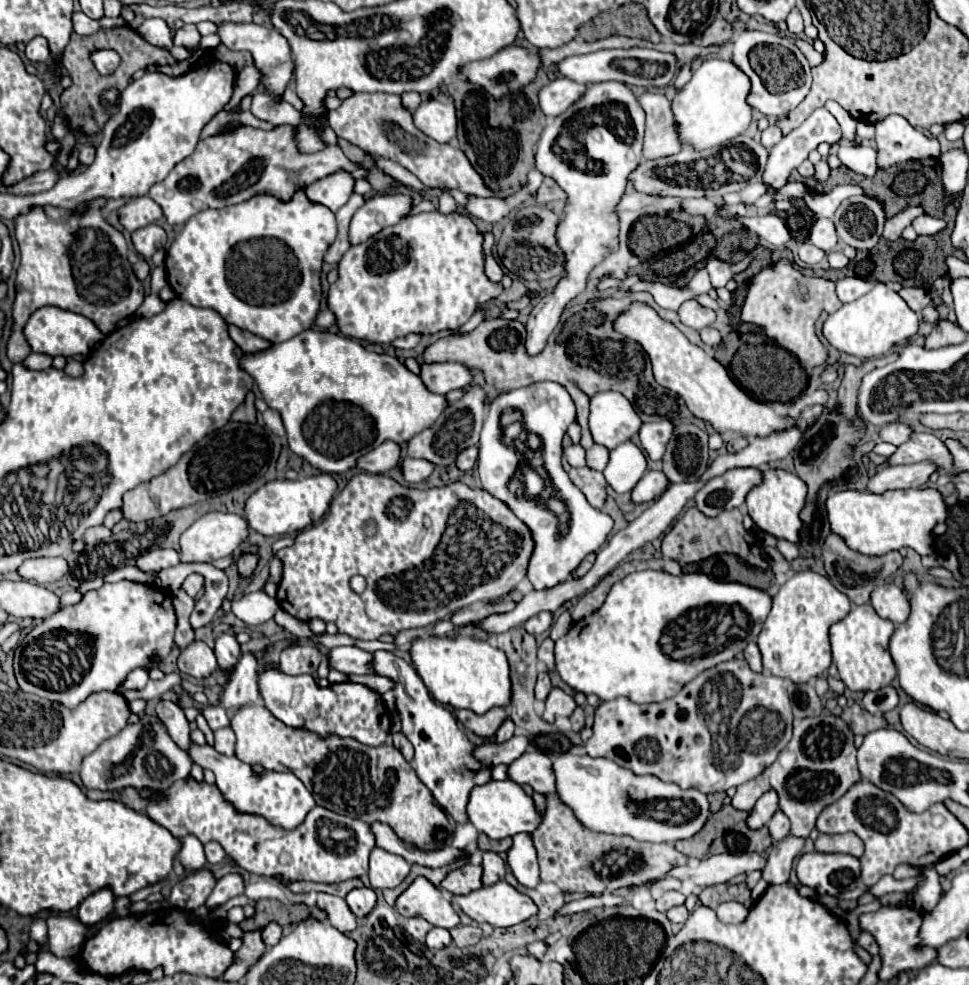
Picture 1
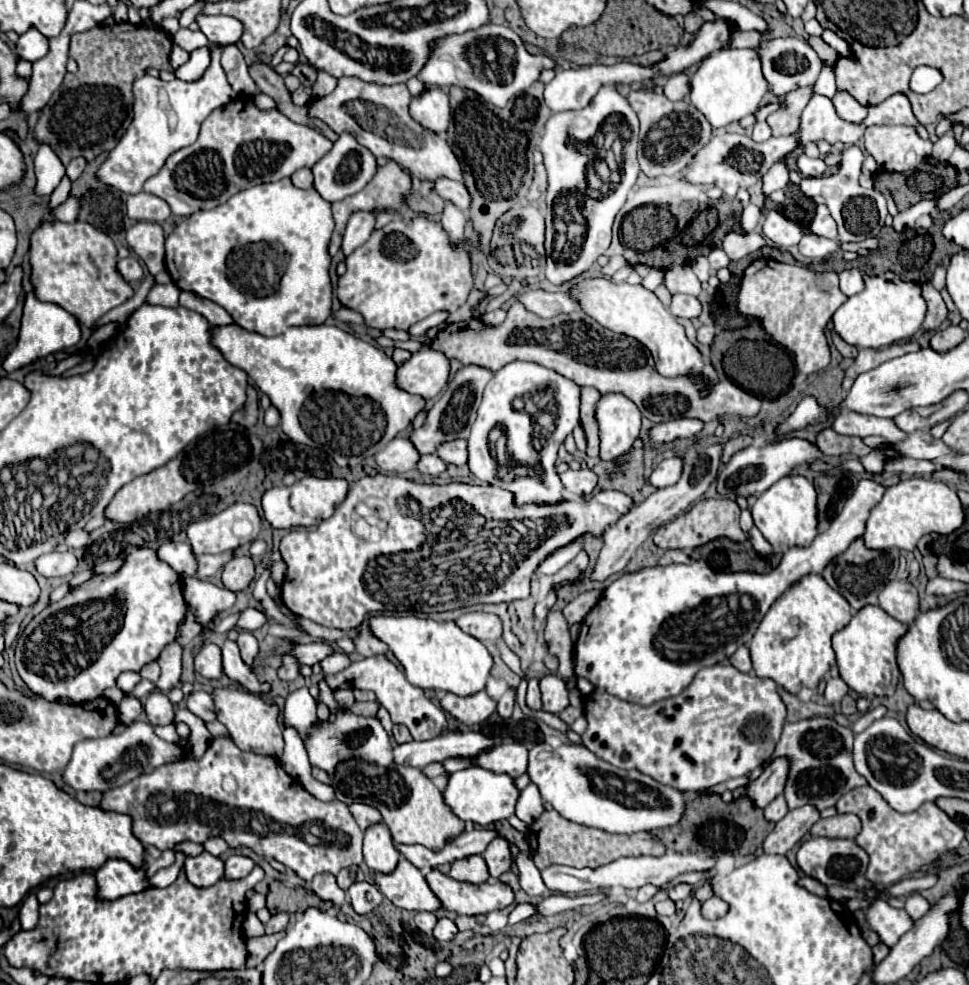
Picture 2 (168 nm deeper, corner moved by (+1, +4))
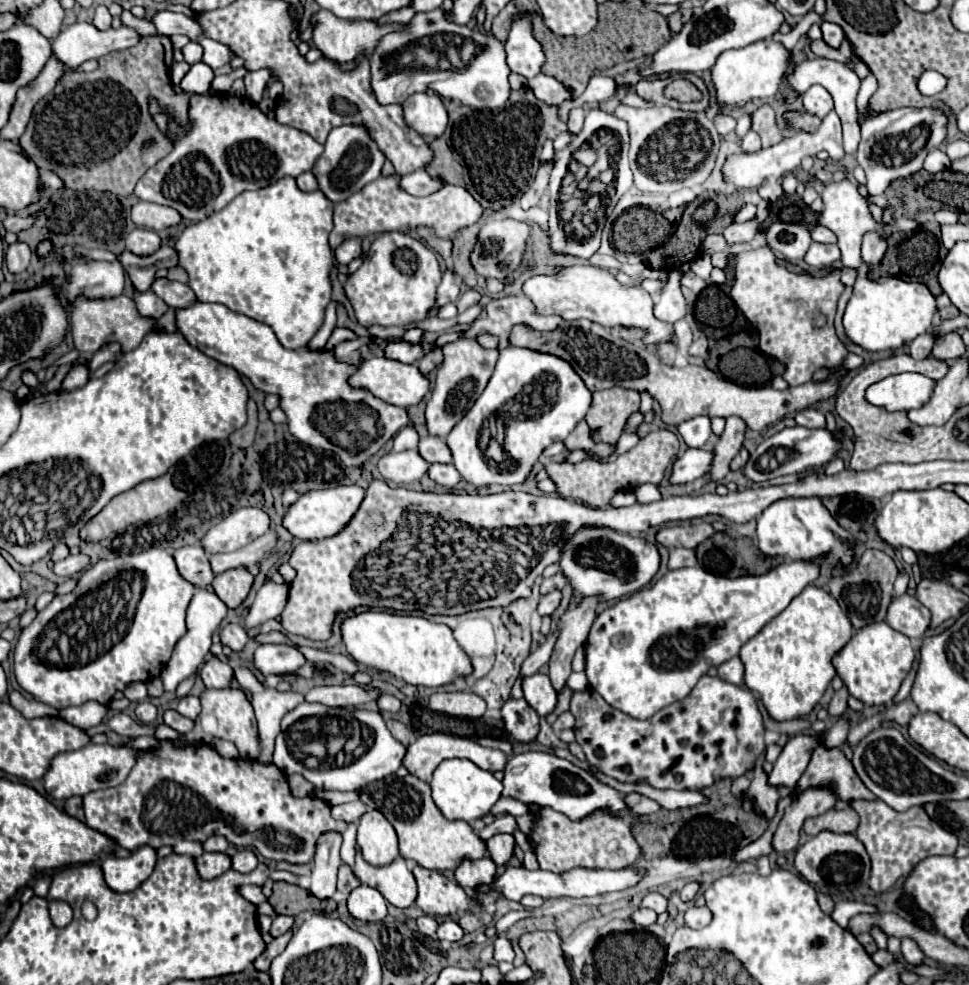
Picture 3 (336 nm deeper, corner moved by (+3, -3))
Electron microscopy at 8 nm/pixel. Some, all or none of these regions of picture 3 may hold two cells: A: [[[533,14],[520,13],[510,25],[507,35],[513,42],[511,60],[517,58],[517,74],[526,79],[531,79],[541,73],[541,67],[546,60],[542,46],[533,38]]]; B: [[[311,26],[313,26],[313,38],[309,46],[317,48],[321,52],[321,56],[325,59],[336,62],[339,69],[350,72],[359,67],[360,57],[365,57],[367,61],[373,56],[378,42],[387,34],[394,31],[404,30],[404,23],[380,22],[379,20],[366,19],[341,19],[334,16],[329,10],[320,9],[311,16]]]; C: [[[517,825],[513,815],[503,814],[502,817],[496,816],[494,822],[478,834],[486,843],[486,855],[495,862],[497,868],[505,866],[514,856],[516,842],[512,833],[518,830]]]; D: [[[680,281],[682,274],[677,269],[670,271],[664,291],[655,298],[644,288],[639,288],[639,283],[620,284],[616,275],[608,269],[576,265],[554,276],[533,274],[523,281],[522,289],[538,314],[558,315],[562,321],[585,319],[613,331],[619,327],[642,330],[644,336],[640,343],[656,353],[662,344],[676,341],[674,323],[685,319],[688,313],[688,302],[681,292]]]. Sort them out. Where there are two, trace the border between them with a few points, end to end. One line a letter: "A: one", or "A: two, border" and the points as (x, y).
A: one
B: one
C: two, border (511, 834), (496, 833), (485, 842)
D: two, border (655, 298), (653, 303), (654, 314), (661, 320), (669, 321), (673, 324)

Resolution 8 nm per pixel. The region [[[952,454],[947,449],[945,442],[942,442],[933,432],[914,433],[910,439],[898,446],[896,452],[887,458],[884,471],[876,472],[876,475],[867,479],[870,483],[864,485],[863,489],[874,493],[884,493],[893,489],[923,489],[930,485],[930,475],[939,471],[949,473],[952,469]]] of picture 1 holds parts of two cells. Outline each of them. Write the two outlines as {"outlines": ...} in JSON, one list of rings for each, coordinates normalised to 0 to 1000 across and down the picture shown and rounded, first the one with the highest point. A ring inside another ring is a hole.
{"outlines":[[[[941,439],[939,446],[934,448],[931,452],[927,453],[925,459],[921,461],[918,465],[915,465],[914,472],[910,474],[915,474],[917,472],[933,472],[949,470],[951,468],[960,468],[966,470],[969,474],[969,479],[979,480],[982,476],[982,461],[977,456],[975,449],[972,449],[963,439],[961,440],[943,440]]],[[[960,468],[917,472],[912,478],[896,485],[898,490],[892,492],[891,496],[906,502],[922,496],[953,496],[960,492],[960,482],[966,478],[969,478],[968,472]]]]}

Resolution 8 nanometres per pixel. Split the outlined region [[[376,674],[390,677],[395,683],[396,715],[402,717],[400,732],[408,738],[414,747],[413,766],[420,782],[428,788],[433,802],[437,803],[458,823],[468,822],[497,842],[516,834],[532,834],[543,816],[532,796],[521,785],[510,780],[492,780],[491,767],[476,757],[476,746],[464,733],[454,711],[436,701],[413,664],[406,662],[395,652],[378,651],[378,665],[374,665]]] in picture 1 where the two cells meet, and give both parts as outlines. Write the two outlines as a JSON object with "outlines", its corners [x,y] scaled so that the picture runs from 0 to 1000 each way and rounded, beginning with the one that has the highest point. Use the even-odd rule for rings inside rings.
{"outlines":[[[[390,661],[390,675],[386,675],[386,678],[388,684],[402,687],[408,693],[406,704],[409,708],[409,726],[415,728],[415,738],[412,738],[412,741],[427,758],[424,778],[431,791],[442,800],[447,814],[451,815],[463,830],[471,837],[482,837],[482,818],[487,801],[509,793],[507,779],[491,769],[492,756],[483,750],[469,722],[444,706],[426,674],[422,674],[408,662]]],[[[525,790],[489,799],[483,813],[482,825],[484,836],[511,855],[522,850],[530,851],[533,847],[549,847],[560,836],[559,825],[553,821],[549,808],[544,807],[538,797]]]]}

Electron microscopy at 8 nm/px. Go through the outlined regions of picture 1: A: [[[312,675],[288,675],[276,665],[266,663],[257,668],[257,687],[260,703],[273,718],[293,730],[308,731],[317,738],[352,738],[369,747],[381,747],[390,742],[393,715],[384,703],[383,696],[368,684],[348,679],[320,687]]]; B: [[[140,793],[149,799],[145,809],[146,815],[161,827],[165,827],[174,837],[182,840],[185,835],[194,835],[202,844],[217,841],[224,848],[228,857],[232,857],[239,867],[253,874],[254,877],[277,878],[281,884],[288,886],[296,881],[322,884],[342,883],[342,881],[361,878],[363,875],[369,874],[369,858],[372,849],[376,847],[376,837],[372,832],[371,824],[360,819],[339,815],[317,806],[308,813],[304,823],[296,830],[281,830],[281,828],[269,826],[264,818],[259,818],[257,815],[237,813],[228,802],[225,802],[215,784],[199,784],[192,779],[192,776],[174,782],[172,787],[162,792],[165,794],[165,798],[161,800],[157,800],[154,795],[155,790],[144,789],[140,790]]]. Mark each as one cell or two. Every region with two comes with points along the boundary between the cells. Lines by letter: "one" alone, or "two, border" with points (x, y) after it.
A: one
B: one

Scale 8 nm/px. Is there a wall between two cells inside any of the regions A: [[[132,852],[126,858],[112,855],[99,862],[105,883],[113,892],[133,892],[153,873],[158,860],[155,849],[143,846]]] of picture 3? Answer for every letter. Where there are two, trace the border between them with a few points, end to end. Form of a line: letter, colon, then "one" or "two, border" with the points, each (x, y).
A: one

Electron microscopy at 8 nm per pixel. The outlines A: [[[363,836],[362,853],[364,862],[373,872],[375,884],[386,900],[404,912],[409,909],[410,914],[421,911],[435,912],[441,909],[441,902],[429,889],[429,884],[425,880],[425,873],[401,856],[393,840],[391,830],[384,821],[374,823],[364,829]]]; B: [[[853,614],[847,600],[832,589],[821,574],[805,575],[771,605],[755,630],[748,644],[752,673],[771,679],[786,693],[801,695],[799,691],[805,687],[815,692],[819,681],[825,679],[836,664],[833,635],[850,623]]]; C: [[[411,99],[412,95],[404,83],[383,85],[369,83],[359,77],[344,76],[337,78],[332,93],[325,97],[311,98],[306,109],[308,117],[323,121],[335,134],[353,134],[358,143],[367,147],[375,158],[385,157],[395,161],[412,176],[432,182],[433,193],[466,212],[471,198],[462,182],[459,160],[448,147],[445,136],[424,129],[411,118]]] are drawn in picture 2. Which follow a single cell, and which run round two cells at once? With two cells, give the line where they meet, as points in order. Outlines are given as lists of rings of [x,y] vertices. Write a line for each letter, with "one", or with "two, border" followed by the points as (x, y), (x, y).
A: two, border (401, 856), (393, 870), (373, 872)
B: one
C: two, border (431, 181), (438, 176), (447, 176), (461, 181)

